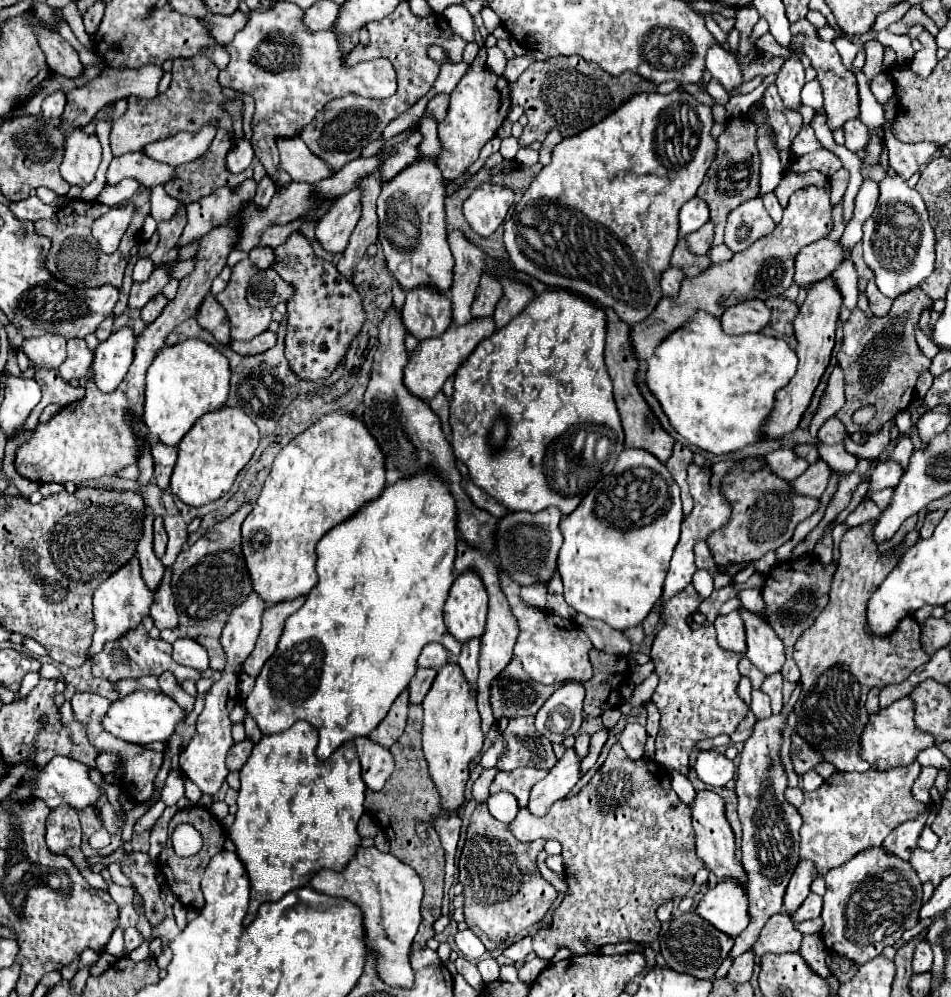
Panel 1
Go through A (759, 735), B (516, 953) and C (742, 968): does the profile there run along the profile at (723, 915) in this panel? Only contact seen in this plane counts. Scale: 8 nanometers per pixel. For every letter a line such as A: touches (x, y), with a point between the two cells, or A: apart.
A: touches (747, 911)
B: apart
C: apart

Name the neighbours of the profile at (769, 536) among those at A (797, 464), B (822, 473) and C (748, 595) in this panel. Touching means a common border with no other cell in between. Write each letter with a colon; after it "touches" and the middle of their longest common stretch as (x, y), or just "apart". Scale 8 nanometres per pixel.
A: touches (777, 474)
B: touches (802, 493)
C: apart

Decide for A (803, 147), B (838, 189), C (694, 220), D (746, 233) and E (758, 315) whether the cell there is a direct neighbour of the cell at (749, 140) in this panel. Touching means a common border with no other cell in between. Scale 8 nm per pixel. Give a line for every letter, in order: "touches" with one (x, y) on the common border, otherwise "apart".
A: apart
B: apart
C: touches (706, 205)
D: touches (730, 212)
E: apart

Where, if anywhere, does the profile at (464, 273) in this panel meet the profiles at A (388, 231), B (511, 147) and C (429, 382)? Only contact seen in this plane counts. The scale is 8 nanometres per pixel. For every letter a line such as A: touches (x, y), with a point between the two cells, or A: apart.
A: touches (453, 261)
B: apart
C: touches (462, 324)

